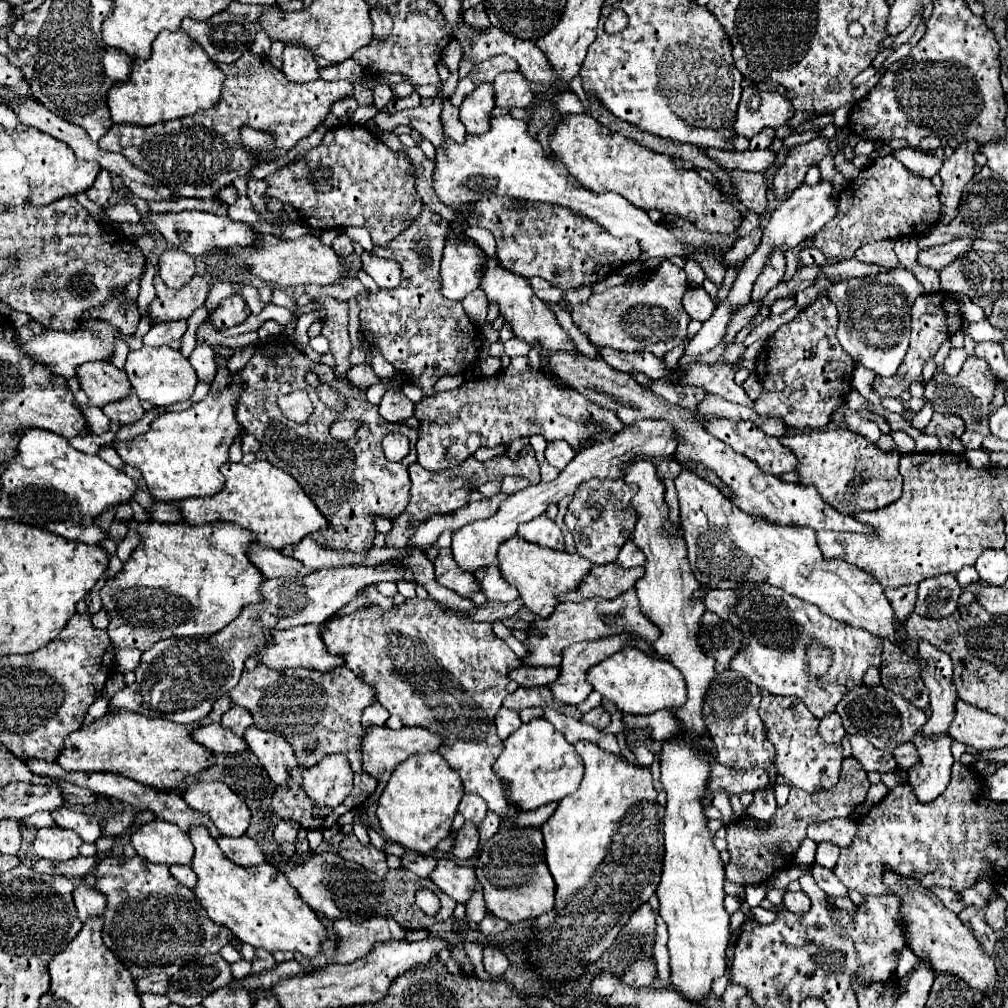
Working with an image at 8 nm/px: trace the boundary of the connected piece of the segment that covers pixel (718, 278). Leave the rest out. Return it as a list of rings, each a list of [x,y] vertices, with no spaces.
[[[697,254],[697,256],[693,256],[693,258],[705,268],[707,278],[709,278],[711,282],[715,282],[717,286],[721,286],[723,278],[725,278],[725,268],[717,262],[717,258],[715,258],[715,256],[707,256],[707,254]]]

